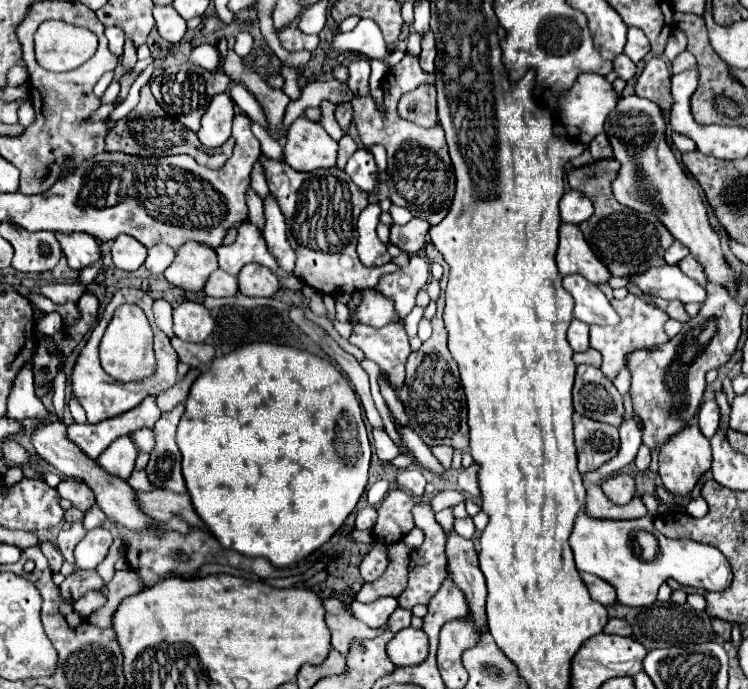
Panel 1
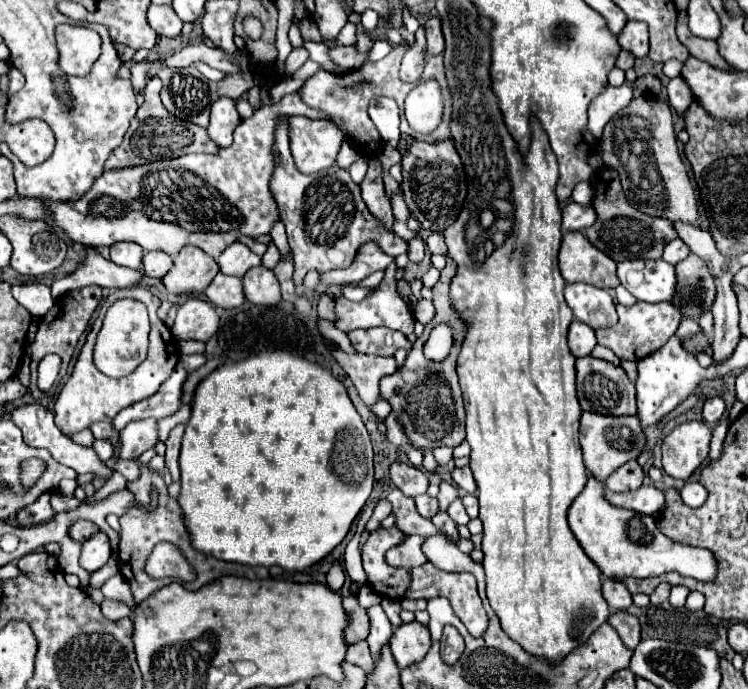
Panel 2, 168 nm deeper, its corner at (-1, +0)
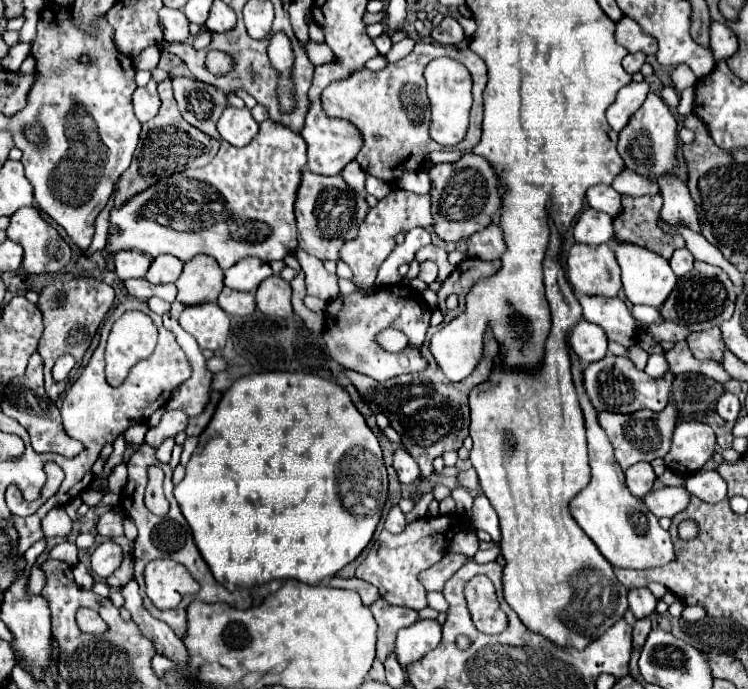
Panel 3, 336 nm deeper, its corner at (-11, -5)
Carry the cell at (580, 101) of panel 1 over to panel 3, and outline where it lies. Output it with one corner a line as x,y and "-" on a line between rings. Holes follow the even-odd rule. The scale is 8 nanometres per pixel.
630,81
628,85
624,85
618,91
616,101
606,111
608,123
616,133
620,133
624,129
624,125
628,125
632,113
636,113
636,109
640,109
640,105
644,103
648,91
650,91
650,87
648,87
646,81
642,81
642,83

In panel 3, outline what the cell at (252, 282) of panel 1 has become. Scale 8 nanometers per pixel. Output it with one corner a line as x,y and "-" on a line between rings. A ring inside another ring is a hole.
272,275
258,285
256,307
270,317
290,317
292,315
290,297
292,297
290,283
286,283
282,277

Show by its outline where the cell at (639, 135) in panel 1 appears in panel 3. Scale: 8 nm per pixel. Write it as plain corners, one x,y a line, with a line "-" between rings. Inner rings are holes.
654,91
648,93
642,107
632,115
630,123
624,127
624,133
620,133
618,141
618,153
622,155
628,169
652,175
660,179
664,173
672,173
676,165
676,143
678,143
678,125
674,115
670,113
668,105
662,101
660,95

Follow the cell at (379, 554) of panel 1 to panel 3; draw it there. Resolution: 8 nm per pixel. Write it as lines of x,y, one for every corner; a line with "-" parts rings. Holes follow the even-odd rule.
436,515
436,517
422,517
398,533
392,535
388,531
382,531
374,545
370,547
366,559
356,569
356,577
364,579
380,589
380,595
390,605
404,605
414,611
422,611
426,603
426,589
418,581
418,573
432,567
436,561
444,557
452,543
452,535
466,529
466,519
460,515

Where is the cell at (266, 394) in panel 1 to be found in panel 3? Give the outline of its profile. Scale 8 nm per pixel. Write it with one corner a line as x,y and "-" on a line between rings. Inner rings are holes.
254,373
234,381
232,387
222,395
222,401
218,403
212,421
200,435
200,443
186,465
186,477
174,487
174,497
178,499
180,511
194,533
196,547
200,549
216,581
226,589
250,589
256,585
264,585
272,579
298,579
306,581
308,585
316,585
352,563
370,543
388,497
388,475
376,435
370,431
364,417
358,413
348,393
340,385
308,373

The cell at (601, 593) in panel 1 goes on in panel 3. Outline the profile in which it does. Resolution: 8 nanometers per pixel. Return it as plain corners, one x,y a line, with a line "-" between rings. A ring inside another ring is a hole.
640,587
640,589
632,589
628,593
628,601
630,601
630,609
632,613
642,619
642,617
648,617
656,611
656,605
658,605
658,599
650,593
648,587

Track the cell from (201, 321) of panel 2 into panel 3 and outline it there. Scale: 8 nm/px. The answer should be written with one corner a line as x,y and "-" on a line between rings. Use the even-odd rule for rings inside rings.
204,303
186,307
180,315
180,327
198,341
200,349
218,351
226,345
230,317
216,303

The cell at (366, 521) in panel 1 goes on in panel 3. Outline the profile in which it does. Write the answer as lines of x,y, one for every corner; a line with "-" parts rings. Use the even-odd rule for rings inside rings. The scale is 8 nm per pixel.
392,507
386,521
384,521
384,529
390,533
402,533
406,527
406,515
400,511
400,507

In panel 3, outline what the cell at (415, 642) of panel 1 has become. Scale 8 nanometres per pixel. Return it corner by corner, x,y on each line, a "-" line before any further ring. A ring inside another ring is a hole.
418,619
414,625
400,629
396,637
396,659
402,667
418,661
436,649
442,639
442,625
436,619

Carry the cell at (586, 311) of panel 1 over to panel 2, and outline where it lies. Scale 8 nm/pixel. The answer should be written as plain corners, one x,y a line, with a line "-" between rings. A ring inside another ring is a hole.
582,282
568,284
564,290
566,302
574,312
574,318
588,324
590,328
610,328
618,324
614,302
606,290
586,286

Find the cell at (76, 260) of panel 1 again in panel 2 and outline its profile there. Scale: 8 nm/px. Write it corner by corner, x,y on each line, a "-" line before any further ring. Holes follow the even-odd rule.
84,248
84,258
78,268
64,278
54,280
52,284
52,298
64,296
74,288
84,286
100,286
100,288
126,288
138,284
142,278
142,270
130,270
112,264
110,260
102,258
96,248

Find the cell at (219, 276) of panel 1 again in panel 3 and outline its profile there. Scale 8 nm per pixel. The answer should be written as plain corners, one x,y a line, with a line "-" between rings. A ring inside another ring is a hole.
224,287
224,291
218,297
218,305
228,313
228,315
252,315
256,309
256,301
252,293
240,293

